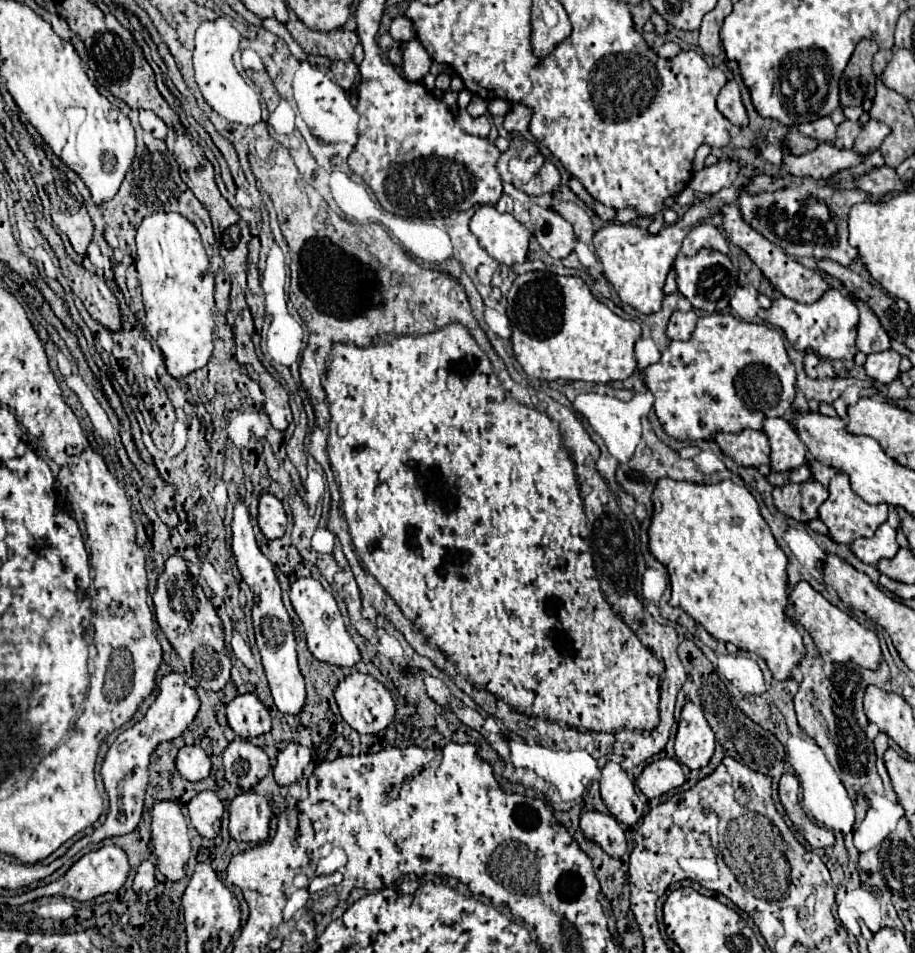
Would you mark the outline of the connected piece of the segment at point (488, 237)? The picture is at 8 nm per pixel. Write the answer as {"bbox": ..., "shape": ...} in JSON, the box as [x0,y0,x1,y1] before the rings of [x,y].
{"bbox":[470,204,530,266],"shape":[[[488,204],[478,206],[470,230],[476,234],[482,248],[500,264],[514,266],[526,260],[530,232],[512,214],[502,214]]]}

